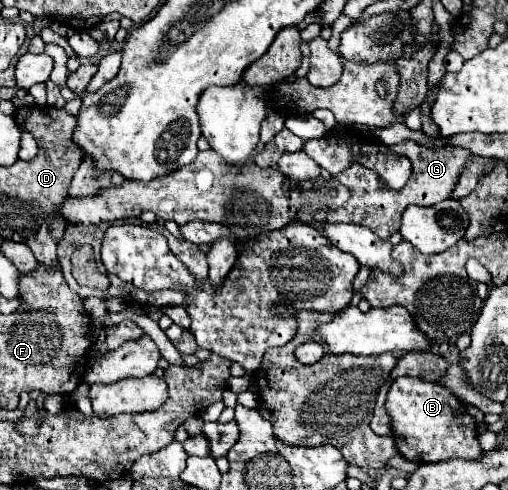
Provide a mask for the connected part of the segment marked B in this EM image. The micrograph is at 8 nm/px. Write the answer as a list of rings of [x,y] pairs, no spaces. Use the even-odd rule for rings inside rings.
[[[418,377],[396,379],[386,397],[386,411],[398,453],[408,461],[434,463],[452,457],[474,461],[484,453],[478,443],[476,419],[466,411],[466,405],[440,383]]]

